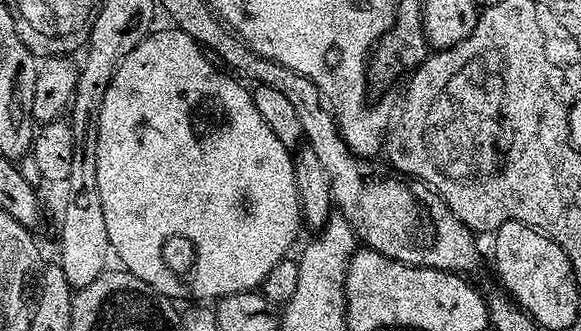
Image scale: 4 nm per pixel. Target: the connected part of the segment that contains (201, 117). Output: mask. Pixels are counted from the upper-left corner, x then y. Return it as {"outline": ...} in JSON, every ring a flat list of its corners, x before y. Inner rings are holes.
{"outline":[[175,26,167,27,162,29,161,32,159,30,153,31,142,42,138,42,138,46,134,46,134,50,130,50,130,54,126,54,126,58,122,58,118,70,114,70,114,78,110,78,110,86,106,90,106,98,102,98,102,110,98,118,98,194,102,194,102,215,106,218,108,243,115,259,117,256,124,263,121,264,123,271,134,274,134,278,142,278,142,282,146,282,146,286,150,286,159,296,167,296,173,302,179,302,179,300,188,300,184,302,215,302,230,294,259,289,263,285,266,274,270,274,270,270,274,270,274,266,278,266,280,261,289,255,288,247,295,242,296,235,299,234,300,228,302,229,299,194,295,186,293,153,285,144,278,142,278,137,274,135,274,130,270,130,270,126,266,126,262,114,258,114,258,106,254,106,251,91,247,87,244,89,236,81,239,79,235,75,217,67,210,59,209,53,201,48,198,42,194,42,194,38,190,38,190,34,186,34,182,29]]}

